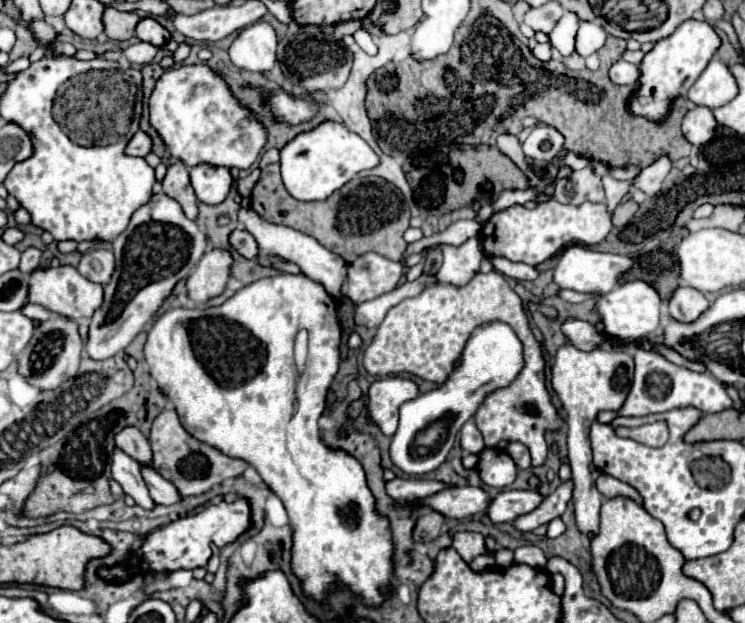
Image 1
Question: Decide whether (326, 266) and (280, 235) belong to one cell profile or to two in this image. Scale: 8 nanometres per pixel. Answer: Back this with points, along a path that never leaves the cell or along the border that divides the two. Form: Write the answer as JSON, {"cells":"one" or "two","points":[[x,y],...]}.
{"cells":"one","points":[[302,252]]}

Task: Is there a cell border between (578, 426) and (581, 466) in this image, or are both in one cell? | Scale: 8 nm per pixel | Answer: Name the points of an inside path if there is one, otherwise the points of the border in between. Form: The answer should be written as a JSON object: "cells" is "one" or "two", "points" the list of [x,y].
{"cells":"one","points":[[579,467]]}

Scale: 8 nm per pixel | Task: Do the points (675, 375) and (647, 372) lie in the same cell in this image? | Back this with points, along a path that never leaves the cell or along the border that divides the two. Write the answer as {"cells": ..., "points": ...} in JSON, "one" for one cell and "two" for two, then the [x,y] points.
{"cells":"one","points":[[655,364]]}

